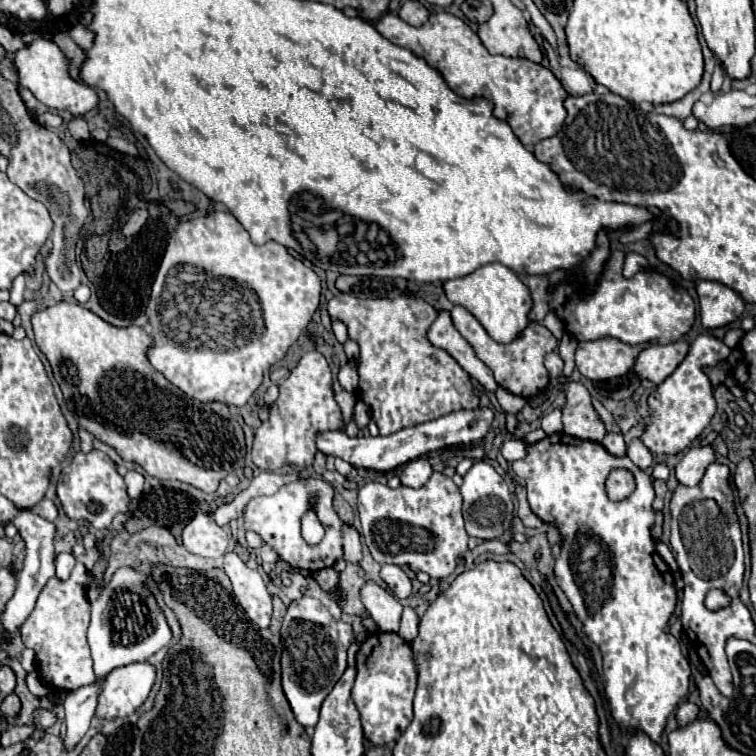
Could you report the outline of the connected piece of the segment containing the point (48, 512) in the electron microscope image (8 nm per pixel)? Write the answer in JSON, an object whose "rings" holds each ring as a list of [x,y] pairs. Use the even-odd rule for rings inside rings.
{"rings":[[[42,498],[42,500],[32,508],[32,512],[40,514],[42,518],[46,518],[46,520],[50,520],[50,522],[54,522],[56,516],[58,516],[58,508],[56,508],[56,504],[54,504],[52,500],[48,500],[48,498]]]}

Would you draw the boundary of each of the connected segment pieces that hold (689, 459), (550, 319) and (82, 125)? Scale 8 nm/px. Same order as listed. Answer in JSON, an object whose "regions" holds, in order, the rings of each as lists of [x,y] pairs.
{"regions":[[[[690,448],[676,466],[676,480],[684,486],[696,486],[702,480],[702,474],[708,464],[714,462],[714,448]]],[[[549,312],[544,318],[542,324],[552,332],[552,334],[559,340],[564,334],[564,325],[556,317],[554,312]]],[[[72,118],[72,120],[68,122],[68,130],[70,130],[70,134],[72,134],[78,142],[86,142],[86,140],[90,140],[88,124],[86,124],[82,118]]]]}

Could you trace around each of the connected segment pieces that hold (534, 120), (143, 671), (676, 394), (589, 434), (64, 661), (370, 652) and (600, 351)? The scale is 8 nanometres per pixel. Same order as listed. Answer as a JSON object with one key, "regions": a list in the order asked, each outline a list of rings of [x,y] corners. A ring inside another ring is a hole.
{"regions":[[[[436,12],[426,24],[414,28],[396,14],[384,14],[378,20],[368,20],[390,42],[410,48],[414,54],[426,58],[434,68],[442,72],[448,86],[464,98],[484,96],[494,104],[494,116],[506,120],[514,134],[532,148],[536,142],[556,136],[566,118],[566,90],[560,80],[542,64],[534,64],[526,58],[492,56],[480,42],[472,28],[448,12]]],[[[136,662],[112,670],[100,680],[96,716],[102,720],[132,716],[148,698],[154,682],[156,668],[150,662]]],[[[700,334],[682,364],[648,396],[648,408],[652,422],[644,428],[642,442],[650,448],[652,454],[658,456],[674,456],[688,448],[692,440],[696,440],[702,430],[710,424],[716,412],[716,401],[712,397],[710,378],[704,374],[704,366],[714,366],[718,360],[728,358],[728,346],[720,340],[716,340],[712,334]]],[[[580,382],[566,383],[566,404],[562,406],[564,433],[580,440],[602,442],[606,436],[604,422],[596,414],[588,390]]],[[[76,562],[68,580],[60,580],[56,576],[50,578],[38,596],[34,612],[20,630],[24,646],[36,654],[36,670],[42,682],[64,692],[74,692],[82,686],[98,682],[86,642],[86,626],[90,620],[90,602],[86,598],[88,584],[90,574],[82,562]]],[[[374,632],[356,654],[358,676],[352,688],[352,702],[360,712],[366,748],[398,740],[412,722],[412,700],[416,692],[416,662],[410,642],[396,632]]],[[[604,338],[594,342],[580,342],[576,350],[576,368],[590,380],[612,380],[624,376],[636,354],[650,344],[630,346],[616,338]]]]}

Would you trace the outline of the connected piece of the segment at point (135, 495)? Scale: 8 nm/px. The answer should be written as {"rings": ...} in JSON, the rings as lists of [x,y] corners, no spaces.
{"rings":[[[126,472],[124,476],[126,486],[128,486],[128,494],[130,494],[130,499],[133,502],[134,500],[140,498],[144,491],[144,476],[140,472]]]}

